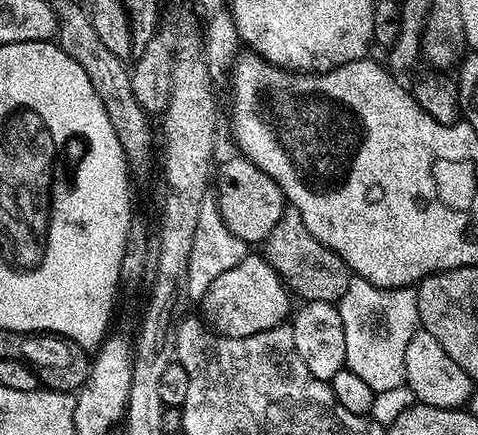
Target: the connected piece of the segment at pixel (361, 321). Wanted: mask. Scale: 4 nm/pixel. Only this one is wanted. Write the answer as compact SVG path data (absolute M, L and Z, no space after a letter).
M353 277L338 303L344 333L344 365L363 383L370 384L373 395L386 392L386 388L405 385L404 360L410 334L407 318L408 314L410 318L414 310L414 307L408 303L408 289L407 286L399 286L396 290L386 290L382 286L370 284L365 278Z

